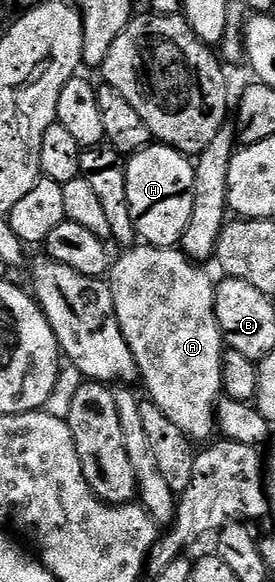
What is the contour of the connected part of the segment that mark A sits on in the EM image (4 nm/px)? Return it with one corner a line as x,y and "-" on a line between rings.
136,245
131,249
123,252
124,256
120,260
113,262
110,267
110,286
112,288
112,296
114,297
114,307
116,316
120,321
126,341
130,345
130,349
134,353
134,359
140,370
140,379
144,387
148,390
147,398
154,405
158,405
158,409
162,409
162,413
166,413
166,417
170,417
170,421
174,421
174,425
178,425
178,429
182,429
182,433
186,433
189,439
199,441
199,439
211,440
217,434
216,426
216,409
222,398
224,389
224,381
222,379
222,371
224,369
224,352
226,344
224,334
218,325
218,313
216,312
216,283
214,279
204,272
205,268
201,264
191,260
184,254
183,250
173,249
170,247
149,247
147,245

